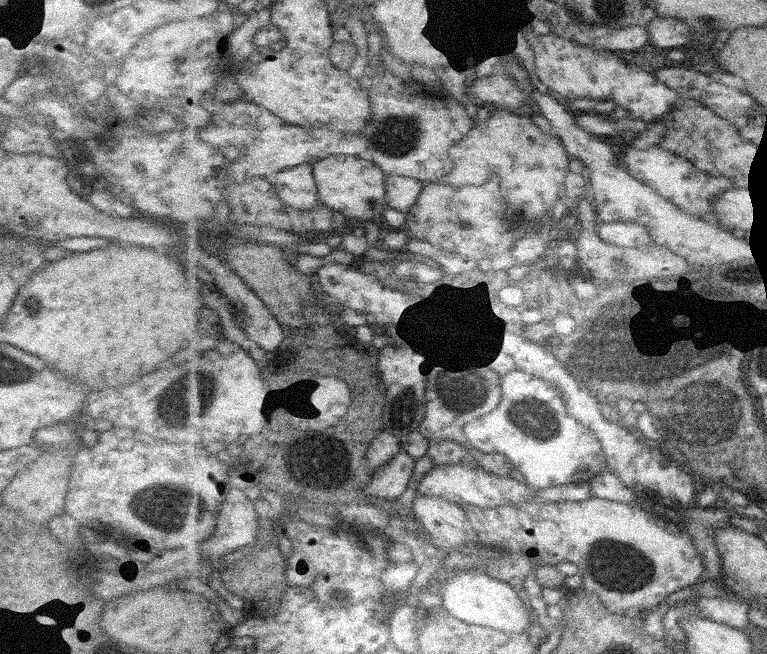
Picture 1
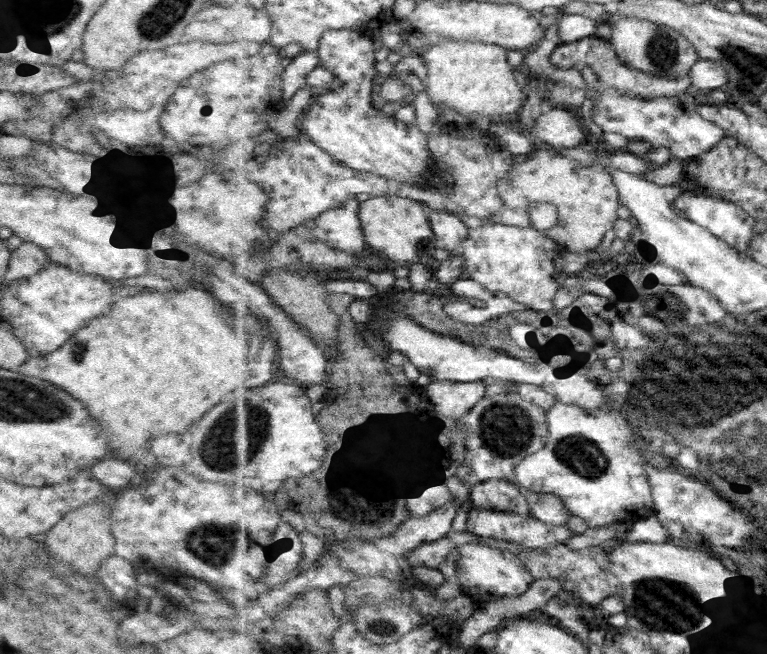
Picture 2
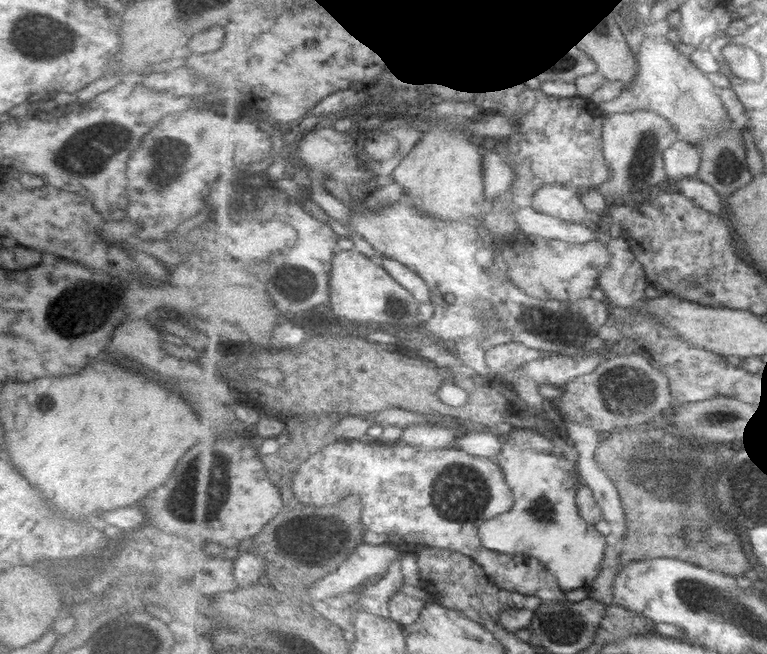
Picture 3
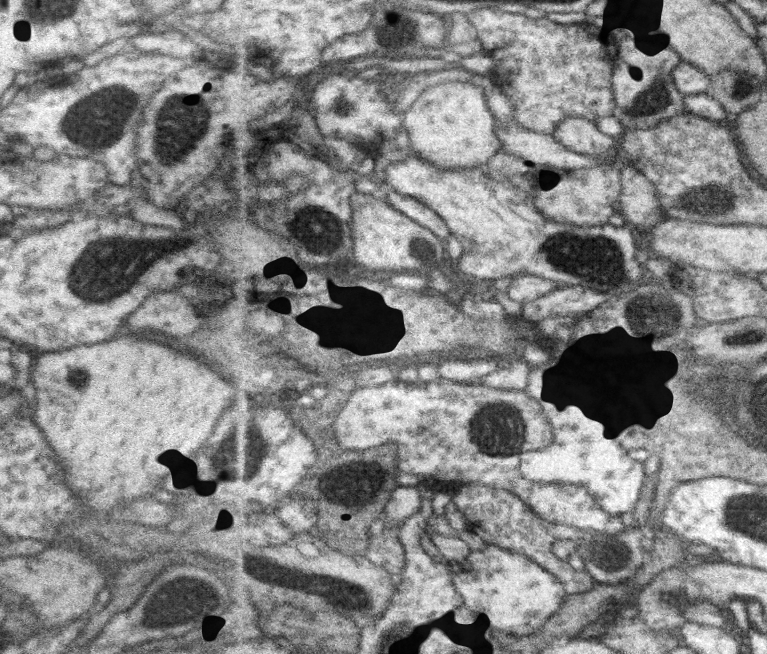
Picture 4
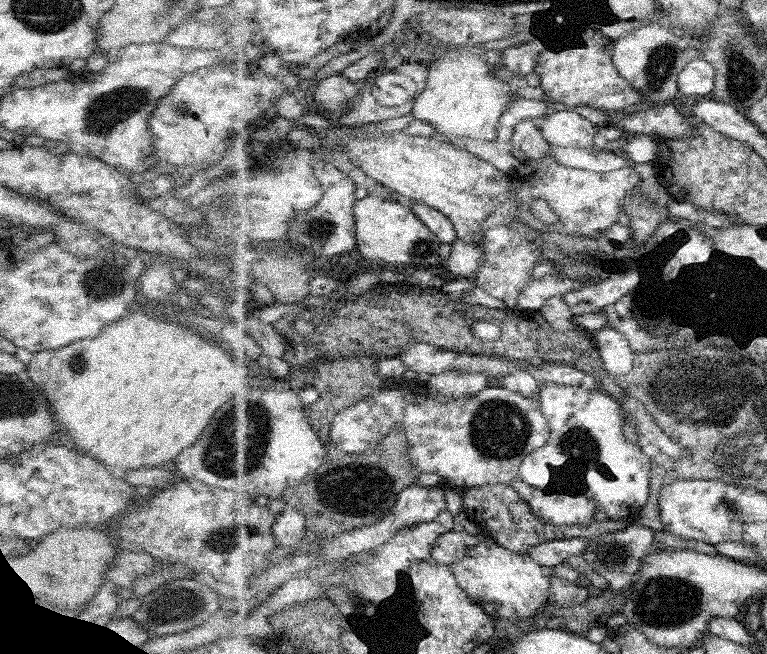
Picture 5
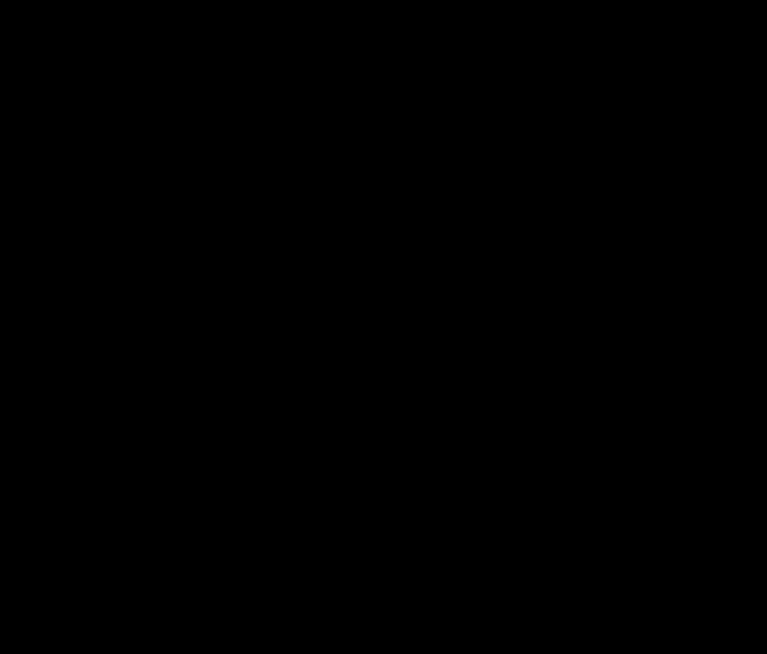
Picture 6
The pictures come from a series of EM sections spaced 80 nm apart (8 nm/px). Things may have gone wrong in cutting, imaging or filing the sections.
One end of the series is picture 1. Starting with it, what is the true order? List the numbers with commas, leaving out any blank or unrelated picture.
1, 2, 5, 3, 4

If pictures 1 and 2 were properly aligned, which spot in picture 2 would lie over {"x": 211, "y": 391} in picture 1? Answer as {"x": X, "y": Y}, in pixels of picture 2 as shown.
{"x": 259, "y": 430}

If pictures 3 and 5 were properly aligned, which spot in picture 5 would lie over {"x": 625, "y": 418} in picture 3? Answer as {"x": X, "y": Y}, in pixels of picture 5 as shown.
{"x": 657, "y": 342}

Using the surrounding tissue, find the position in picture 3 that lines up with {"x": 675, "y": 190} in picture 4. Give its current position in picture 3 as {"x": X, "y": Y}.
{"x": 654, "y": 268}

